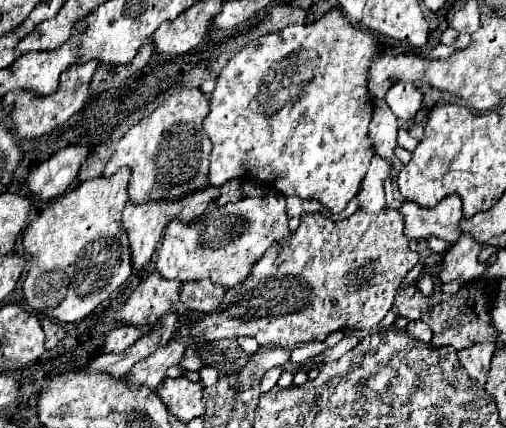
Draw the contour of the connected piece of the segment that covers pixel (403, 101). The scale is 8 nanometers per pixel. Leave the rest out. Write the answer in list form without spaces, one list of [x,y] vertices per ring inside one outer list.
[[[399,82],[395,84],[385,96],[389,108],[397,116],[399,122],[411,122],[415,114],[423,106],[423,94],[413,82]]]

